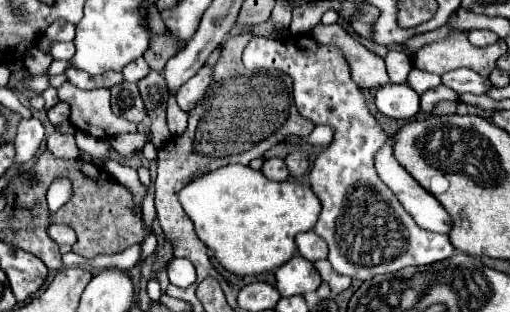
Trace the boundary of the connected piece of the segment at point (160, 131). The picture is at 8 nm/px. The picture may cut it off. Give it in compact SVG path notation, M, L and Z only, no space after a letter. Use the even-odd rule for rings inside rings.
M151 71L147 77L139 81L139 93L147 107L147 115L151 119L151 143L161 149L163 143L171 137L167 123L165 123L165 109L167 109L167 83L161 73Z

